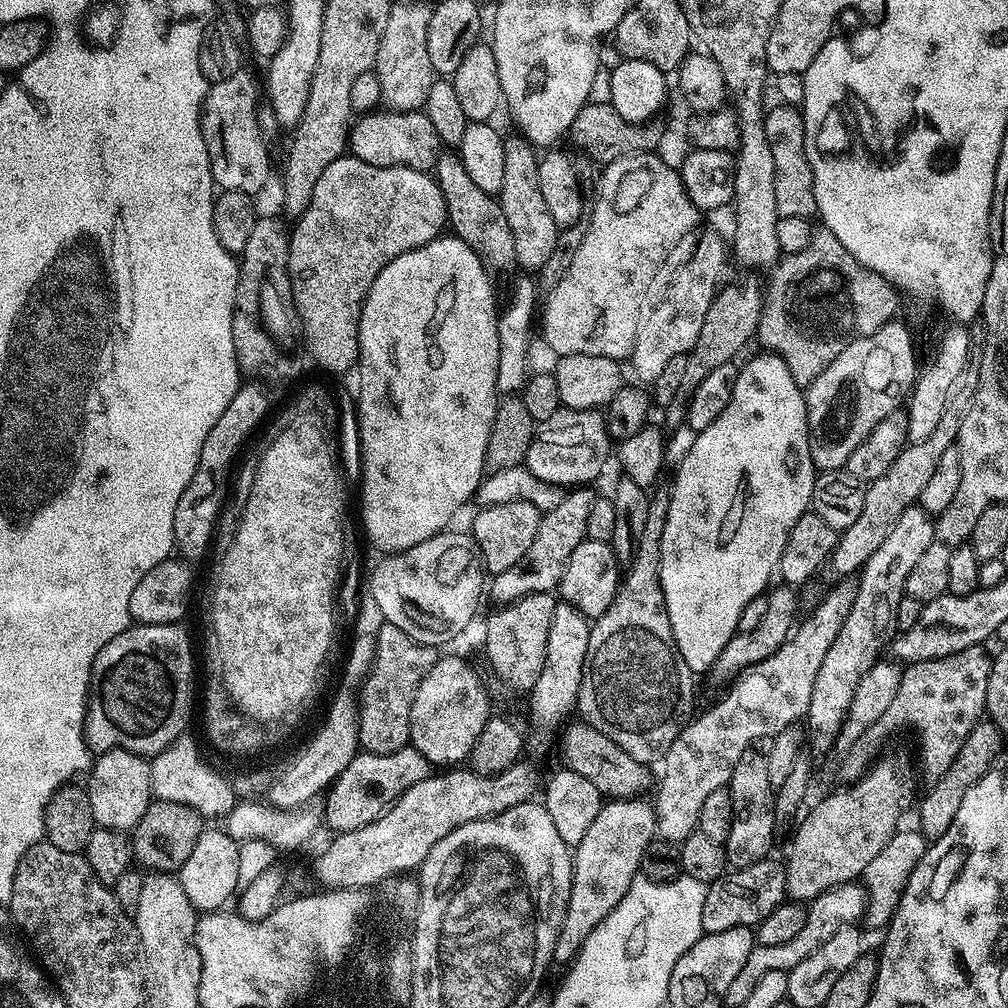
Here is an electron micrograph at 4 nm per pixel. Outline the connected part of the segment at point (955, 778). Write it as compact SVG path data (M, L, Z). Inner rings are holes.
M991 722L976 724L974 730L966 734L966 742L962 742L962 750L958 750L958 758L950 762L950 770L946 770L946 774L931 781L929 788L932 789L925 794L924 801L920 804L918 831L925 840L934 841L942 834L946 834L946 830L950 830L950 822L954 822L954 814L958 814L958 806L962 806L962 798L966 798L966 790L970 790L970 786L974 786L974 782L978 782L982 774L993 771L1001 755L999 752L1004 748L1004 740L1006 740L1005 733Z

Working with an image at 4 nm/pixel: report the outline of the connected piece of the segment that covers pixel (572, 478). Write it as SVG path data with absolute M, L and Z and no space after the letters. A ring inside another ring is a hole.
M561 406L551 418L546 418L536 429L536 437L530 442L526 467L544 482L561 486L588 486L600 476L604 463L608 460L608 451L614 448L608 434L605 417L595 408L578 410Z

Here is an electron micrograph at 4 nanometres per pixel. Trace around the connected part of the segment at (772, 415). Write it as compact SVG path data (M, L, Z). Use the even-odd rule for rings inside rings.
M760 354L753 360L739 365L740 373L734 382L734 394L730 394L730 402L706 430L695 433L691 438L692 445L684 452L680 465L676 468L676 477L670 485L670 506L666 526L662 530L662 550L660 551L660 577L662 590L666 598L666 610L670 618L670 626L674 634L674 642L686 658L686 666L690 666L693 674L707 674L711 672L718 654L722 654L722 646L730 642L730 638L738 631L738 618L742 618L742 610L746 610L750 598L761 595L769 587L768 579L777 575L782 558L782 546L786 546L786 538L790 538L790 530L794 530L794 522L802 518L804 512L809 511L812 502L812 491L818 470L812 465L810 446L808 445L808 402L805 393L790 378L790 370L780 356Z

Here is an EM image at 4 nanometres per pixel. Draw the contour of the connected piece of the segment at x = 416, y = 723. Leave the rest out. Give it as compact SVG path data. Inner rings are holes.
M448 656L437 659L436 665L422 678L418 690L414 694L414 702L410 710L410 744L417 748L428 759L432 766L456 766L467 761L472 752L474 742L478 742L478 734L482 734L482 726L490 718L488 712L488 692L476 673L472 664L467 664L460 656Z

